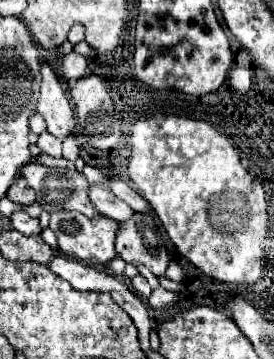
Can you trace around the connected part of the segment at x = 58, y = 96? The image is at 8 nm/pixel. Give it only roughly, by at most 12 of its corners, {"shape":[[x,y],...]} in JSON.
{"shape":[[41,64],[37,112],[59,140],[75,130],[57,74]]}

